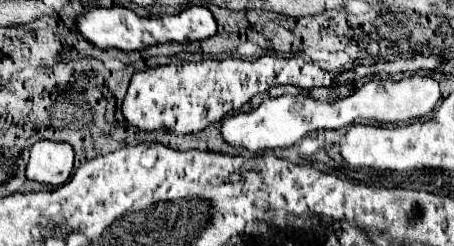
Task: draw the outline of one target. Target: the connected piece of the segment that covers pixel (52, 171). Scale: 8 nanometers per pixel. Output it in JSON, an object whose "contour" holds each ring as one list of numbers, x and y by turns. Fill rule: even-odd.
{"contour":[[38,141,30,149,26,177,46,185,64,185,74,167,74,149,68,143]]}

